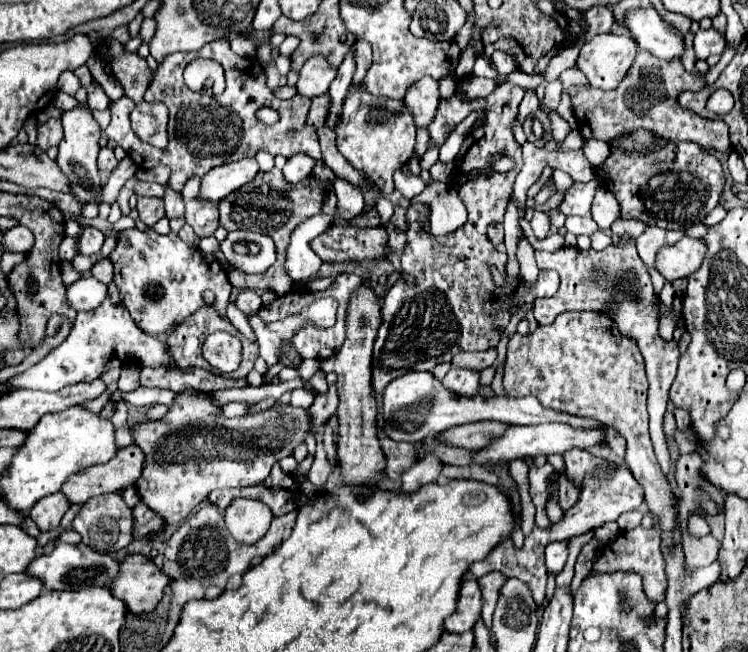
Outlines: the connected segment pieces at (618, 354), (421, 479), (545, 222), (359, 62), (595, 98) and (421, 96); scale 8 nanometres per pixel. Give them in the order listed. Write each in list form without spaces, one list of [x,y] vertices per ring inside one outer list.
[[[563,312],[555,318],[549,326],[539,326],[529,336],[515,334],[509,340],[507,346],[507,362],[505,362],[505,376],[503,376],[503,388],[507,396],[521,398],[521,396],[535,396],[545,408],[553,408],[559,412],[567,412],[573,416],[583,418],[595,418],[603,424],[611,424],[611,428],[619,428],[619,434],[627,440],[627,452],[625,462],[633,474],[633,478],[643,486],[645,490],[645,502],[651,514],[657,516],[659,528],[661,528],[661,548],[667,552],[667,548],[675,546],[673,530],[675,530],[675,516],[677,516],[677,496],[667,482],[657,456],[651,446],[649,430],[647,430],[647,376],[645,376],[645,364],[639,348],[631,344],[631,340],[625,340],[625,336],[619,336],[617,330],[609,330],[601,324],[599,312]]]
[[[433,456],[417,462],[415,466],[411,466],[403,476],[401,476],[401,492],[405,494],[413,494],[419,488],[437,482],[437,476],[441,474],[441,462]]]
[[[535,212],[533,214],[533,220],[531,220],[531,228],[535,237],[538,240],[543,240],[549,234],[551,227],[551,222],[549,218],[549,214],[545,214],[545,212]]]
[[[357,38],[353,44],[353,54],[355,54],[355,74],[353,74],[353,84],[359,84],[369,66],[371,66],[371,44],[367,44],[365,38]]]
[[[639,50],[633,62],[633,68],[627,72],[623,82],[617,90],[603,92],[595,88],[579,88],[577,96],[571,100],[573,110],[577,116],[579,132],[585,140],[603,140],[613,142],[615,138],[623,134],[631,134],[639,128],[649,130],[657,142],[653,148],[663,148],[663,144],[669,142],[695,142],[703,150],[717,150],[717,152],[731,152],[729,142],[729,128],[723,120],[707,120],[699,114],[683,108],[677,98],[681,92],[699,92],[703,90],[705,80],[695,78],[689,72],[685,72],[679,58],[673,58],[671,62],[659,60],[657,56],[651,56],[649,52]]]
[[[425,76],[423,80],[419,80],[419,84],[413,84],[403,102],[407,110],[413,114],[415,126],[429,128],[439,106],[439,86],[435,84],[435,80]]]

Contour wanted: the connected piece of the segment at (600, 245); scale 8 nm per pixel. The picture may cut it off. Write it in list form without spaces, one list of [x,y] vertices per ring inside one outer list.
[[[597,230],[593,236],[591,236],[591,246],[593,250],[603,250],[611,244],[611,236],[609,234],[603,234],[601,230]]]

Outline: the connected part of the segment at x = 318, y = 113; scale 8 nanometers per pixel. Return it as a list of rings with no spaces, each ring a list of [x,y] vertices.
[[[327,94],[311,100],[311,108],[309,108],[305,124],[313,126],[313,128],[319,128],[319,126],[323,126],[323,116],[325,114],[327,114]]]

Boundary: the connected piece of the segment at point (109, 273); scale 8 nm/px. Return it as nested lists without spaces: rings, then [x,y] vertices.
[[[107,258],[101,260],[101,262],[97,262],[97,264],[93,266],[91,274],[93,274],[97,280],[105,282],[105,284],[111,284],[111,282],[113,282],[113,266],[111,266],[111,262],[109,262]]]

